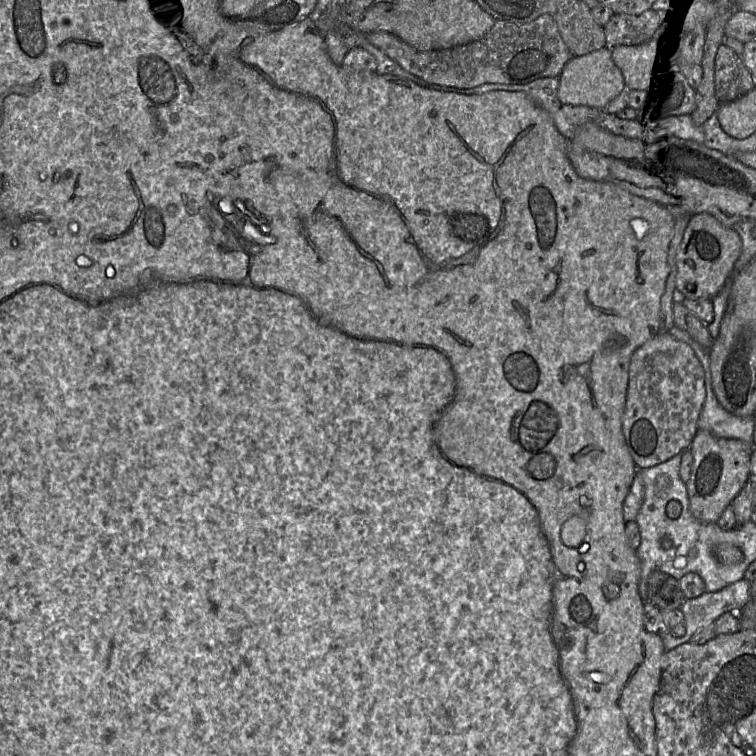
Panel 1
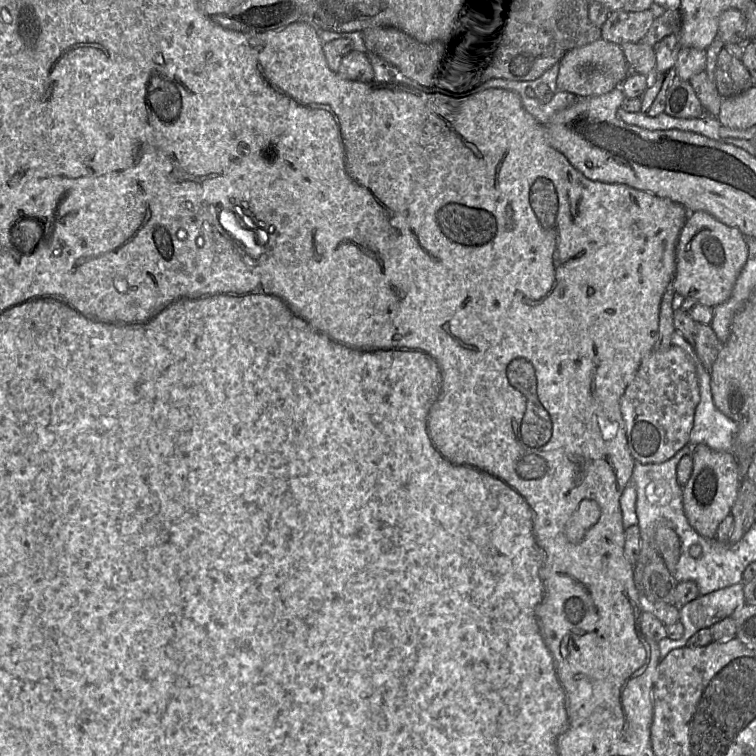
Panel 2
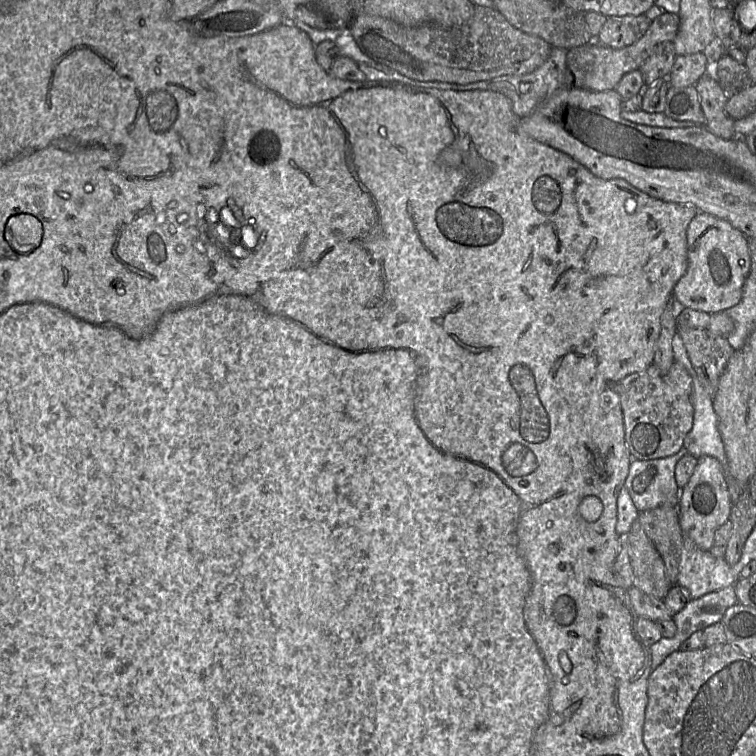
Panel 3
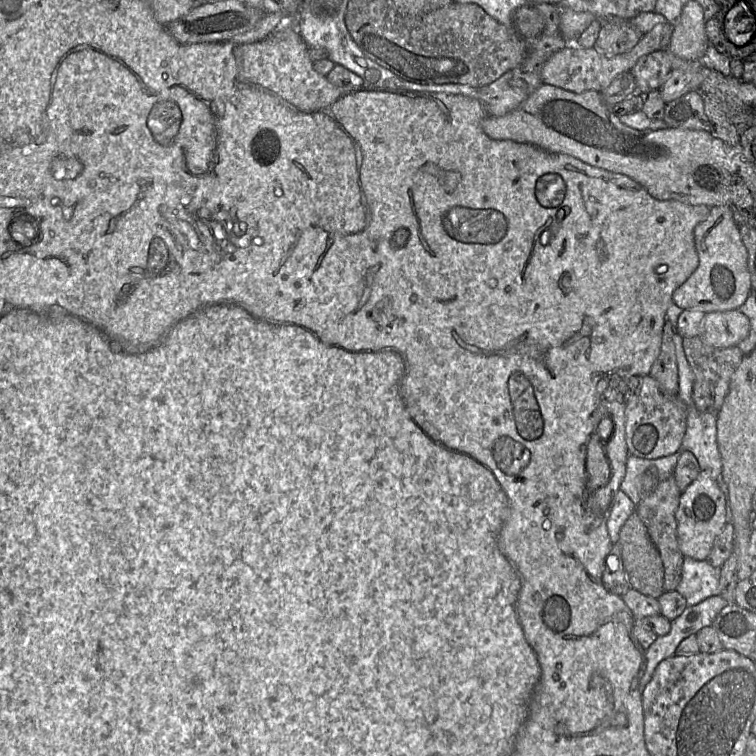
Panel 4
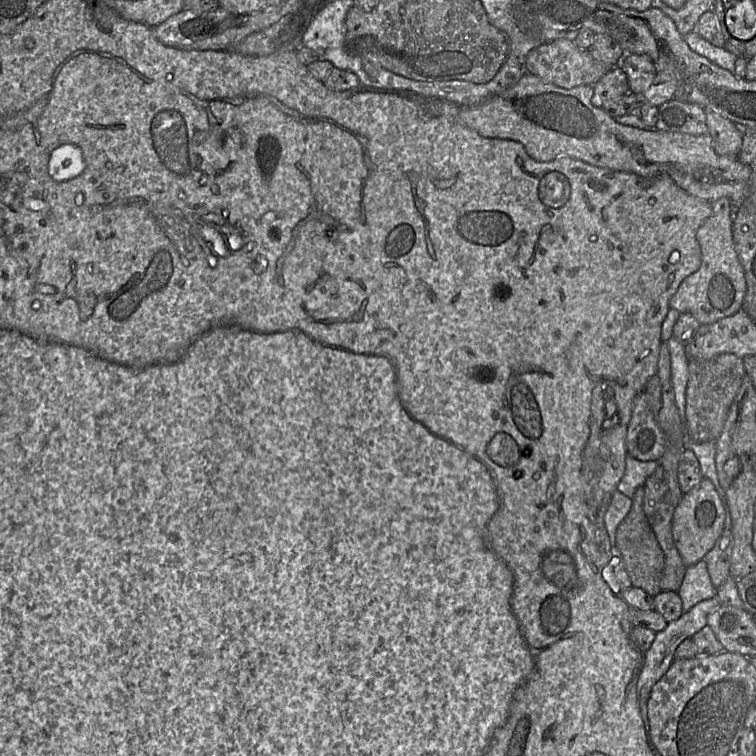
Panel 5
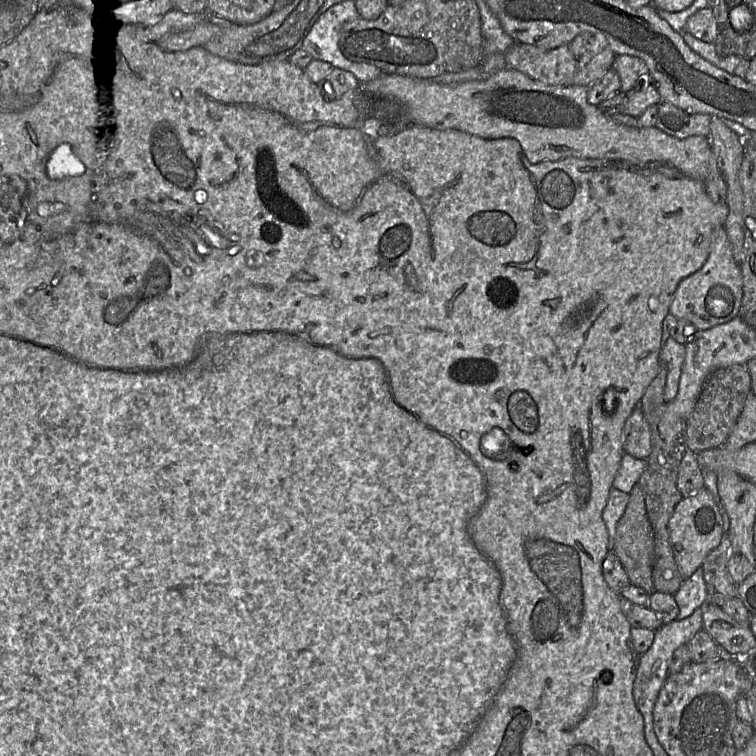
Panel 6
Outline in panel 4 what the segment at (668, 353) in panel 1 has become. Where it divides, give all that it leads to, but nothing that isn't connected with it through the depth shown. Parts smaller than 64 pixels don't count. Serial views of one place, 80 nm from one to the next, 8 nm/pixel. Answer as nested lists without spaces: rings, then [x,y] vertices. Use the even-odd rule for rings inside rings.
[[[649,375],[643,376],[636,389],[624,394],[626,443],[629,453],[643,459],[657,459],[682,450],[687,428],[688,408],[678,395],[668,395]]]

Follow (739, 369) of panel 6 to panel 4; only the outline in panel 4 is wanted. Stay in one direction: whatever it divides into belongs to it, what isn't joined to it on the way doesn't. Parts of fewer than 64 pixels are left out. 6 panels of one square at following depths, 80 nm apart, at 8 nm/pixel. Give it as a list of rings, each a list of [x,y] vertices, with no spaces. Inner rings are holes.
[[[700,336],[683,338],[683,349],[695,375],[692,392],[694,406],[702,413],[718,414],[729,392],[731,378],[744,354],[738,347],[718,348],[707,345]]]

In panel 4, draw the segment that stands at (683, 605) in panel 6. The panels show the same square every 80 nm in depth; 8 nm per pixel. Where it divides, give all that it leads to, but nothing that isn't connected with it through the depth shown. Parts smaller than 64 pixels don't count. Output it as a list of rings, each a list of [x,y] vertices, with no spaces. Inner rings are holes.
[[[684,557],[681,580],[676,590],[685,598],[687,606],[693,606],[708,597],[720,595],[720,569],[707,560]]]

